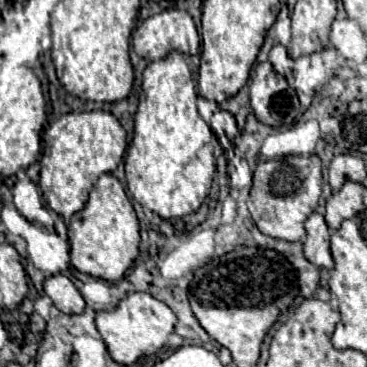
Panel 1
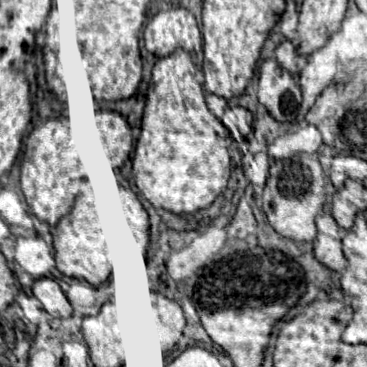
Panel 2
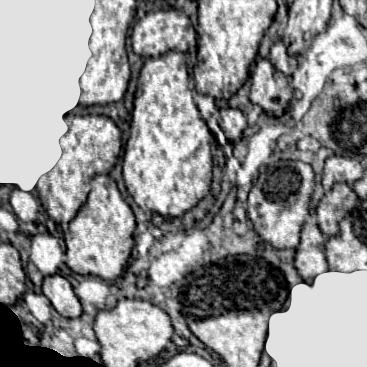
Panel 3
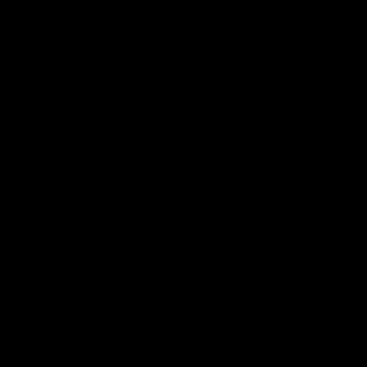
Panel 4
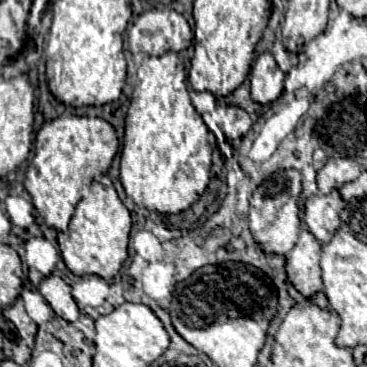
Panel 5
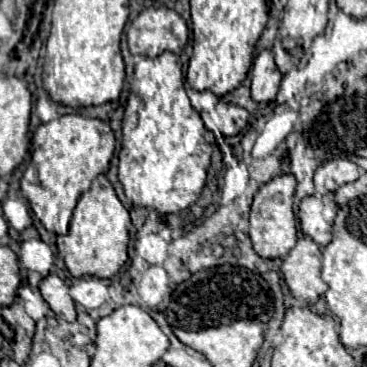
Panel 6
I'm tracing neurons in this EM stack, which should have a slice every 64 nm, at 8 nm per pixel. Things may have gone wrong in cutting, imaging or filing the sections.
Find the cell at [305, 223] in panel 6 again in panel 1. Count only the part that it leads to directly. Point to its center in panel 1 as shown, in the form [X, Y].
[353, 198]

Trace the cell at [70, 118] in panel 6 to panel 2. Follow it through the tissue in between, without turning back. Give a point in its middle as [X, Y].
[62, 151]

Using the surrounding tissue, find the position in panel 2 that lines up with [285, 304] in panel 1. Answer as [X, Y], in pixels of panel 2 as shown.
[295, 301]

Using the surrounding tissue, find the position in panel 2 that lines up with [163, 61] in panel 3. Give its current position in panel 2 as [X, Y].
[172, 59]

